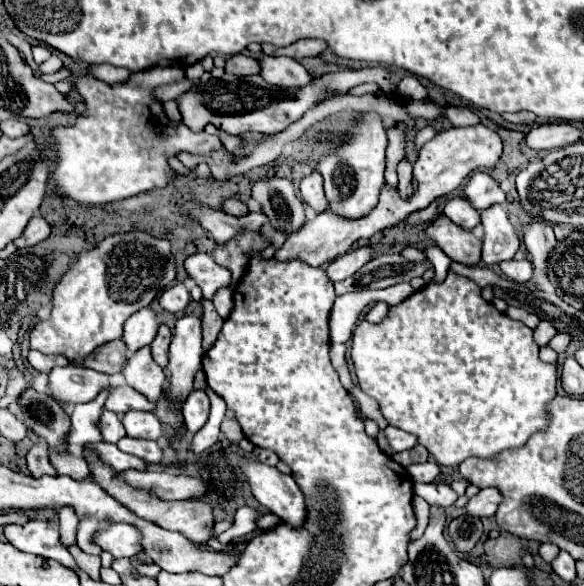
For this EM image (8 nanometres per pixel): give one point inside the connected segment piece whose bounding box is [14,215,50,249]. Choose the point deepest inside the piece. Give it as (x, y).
(37, 230)

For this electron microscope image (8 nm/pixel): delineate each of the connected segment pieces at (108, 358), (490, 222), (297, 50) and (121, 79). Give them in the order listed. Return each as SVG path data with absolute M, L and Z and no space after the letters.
M112 341L112 343L104 343L96 351L92 351L92 355L88 355L88 359L84 359L84 363L78 363L78 367L92 367L100 373L114 375L114 373L122 371L122 365L126 359L128 357L126 357L124 343Z
M492 205L482 211L482 227L484 227L484 245L482 245L482 261L486 265L494 265L500 261L514 259L518 251L518 237L508 221L508 213L500 205Z
M300 39L288 47L274 47L274 45L262 45L262 51L266 55L286 55L292 59L304 59L304 57L316 57L320 55L328 45L322 39Z
M90 65L88 71L92 73L94 79L100 79L108 85L120 85L120 83L126 83L132 75L132 71L126 71L126 69L120 69L120 67L112 67L112 65Z

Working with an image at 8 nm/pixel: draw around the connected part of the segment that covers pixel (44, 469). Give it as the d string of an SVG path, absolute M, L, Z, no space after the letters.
M40 441L36 443L28 455L26 455L26 461L28 461L28 469L32 473L32 477L42 477L42 475L56 475L56 469L52 467L50 459L48 459L48 443L46 441Z

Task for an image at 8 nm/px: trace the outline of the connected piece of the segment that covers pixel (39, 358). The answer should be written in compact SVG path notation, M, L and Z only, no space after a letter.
M30 351L28 361L30 361L30 365L32 365L36 371L48 373L52 367L64 365L64 355L42 355L40 351Z

